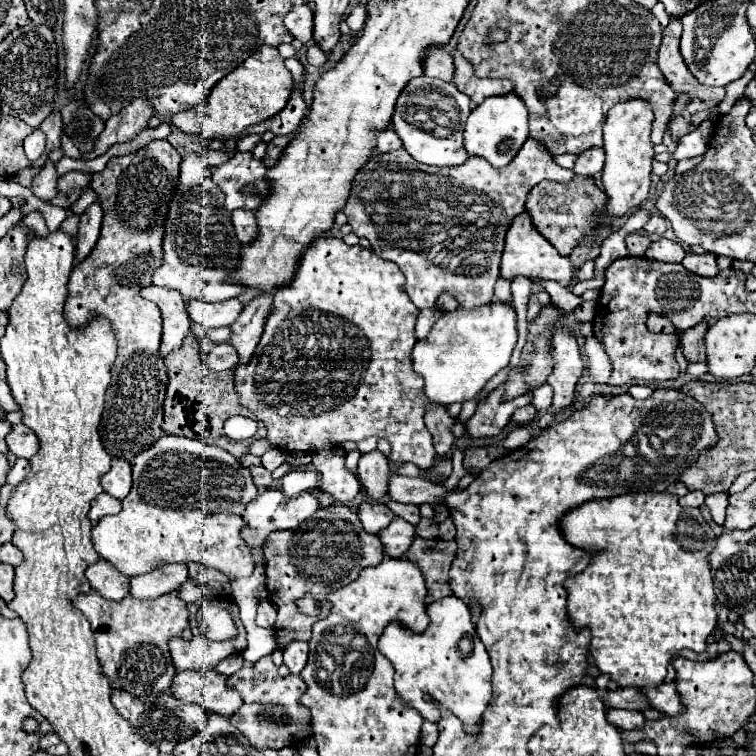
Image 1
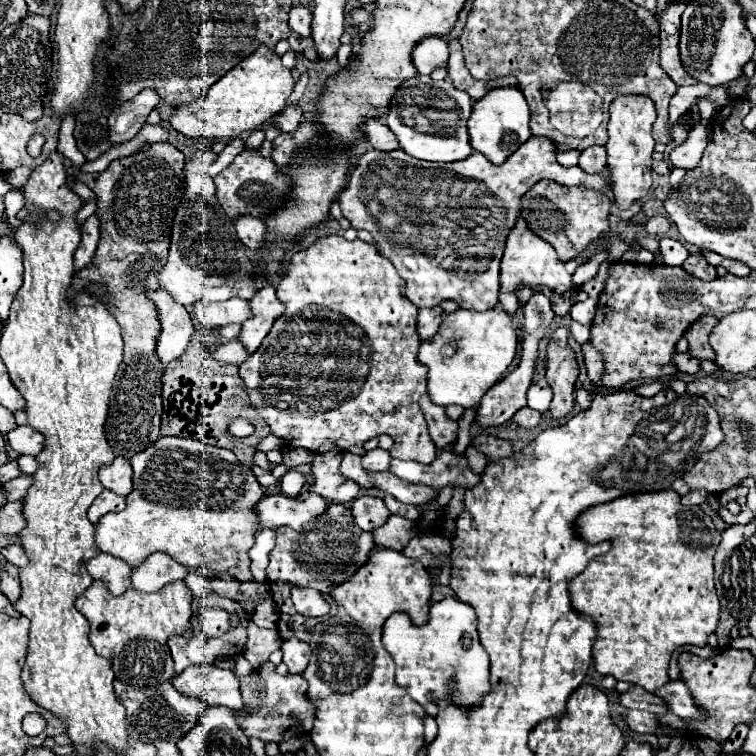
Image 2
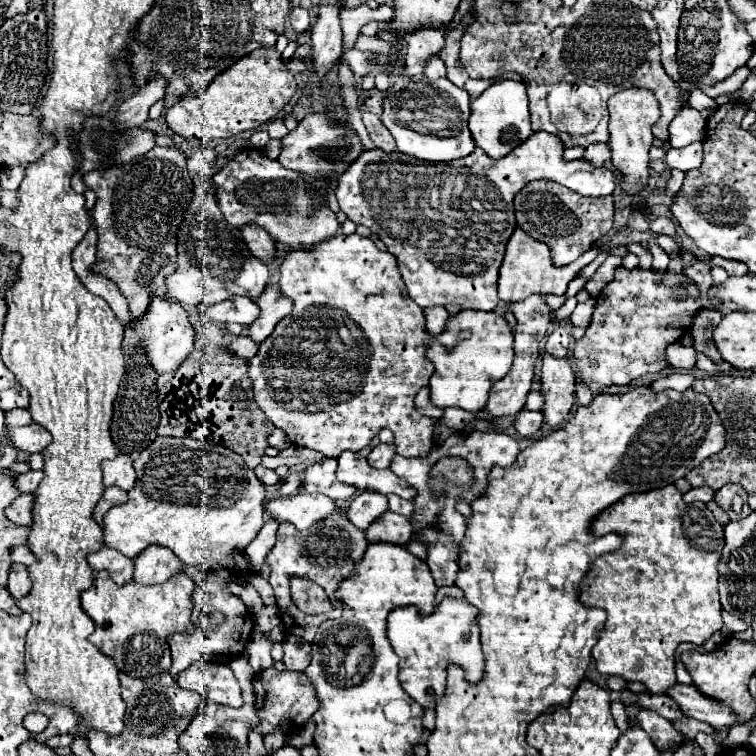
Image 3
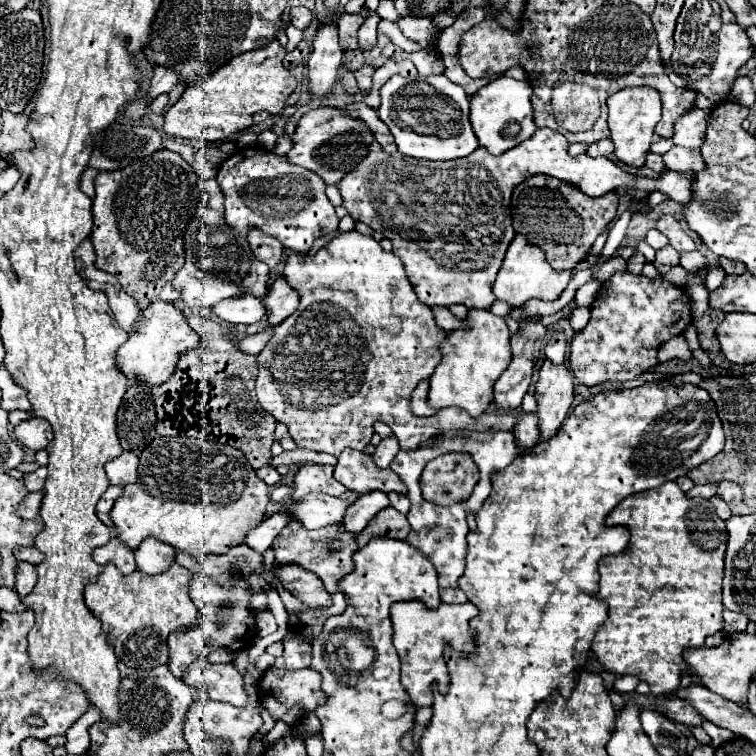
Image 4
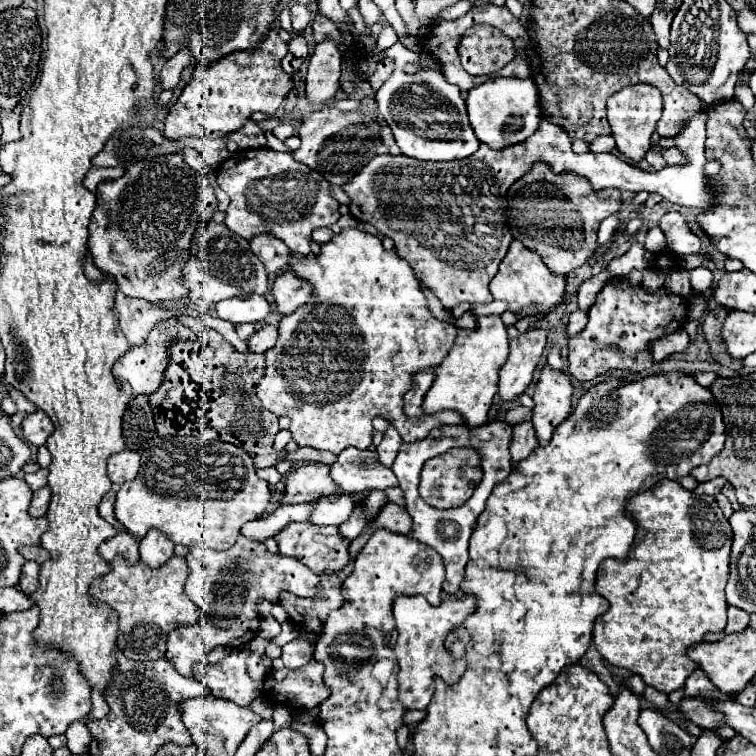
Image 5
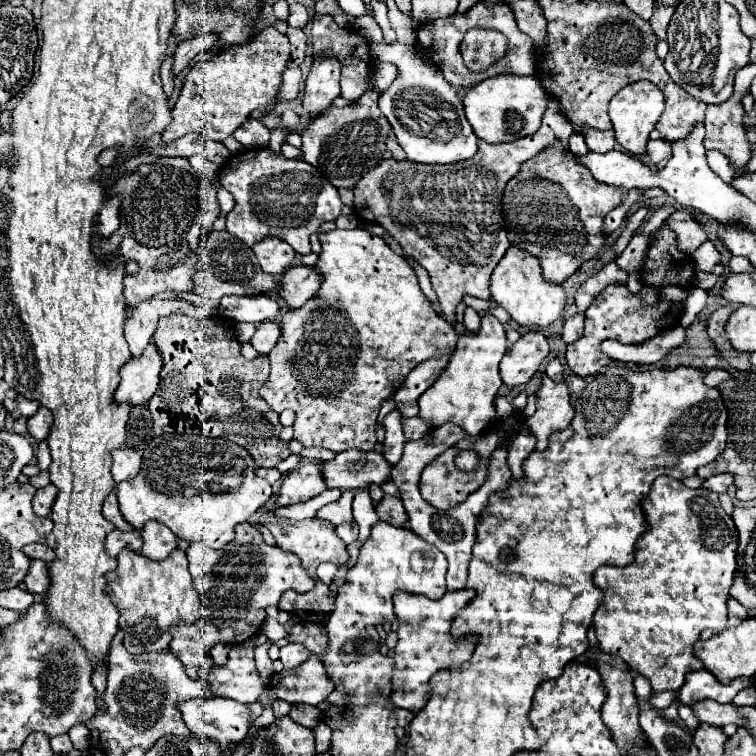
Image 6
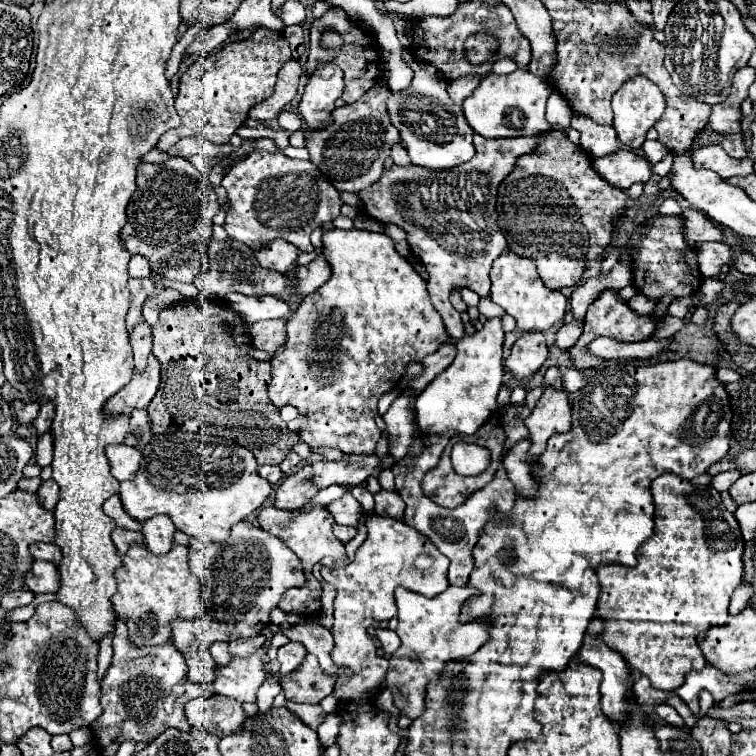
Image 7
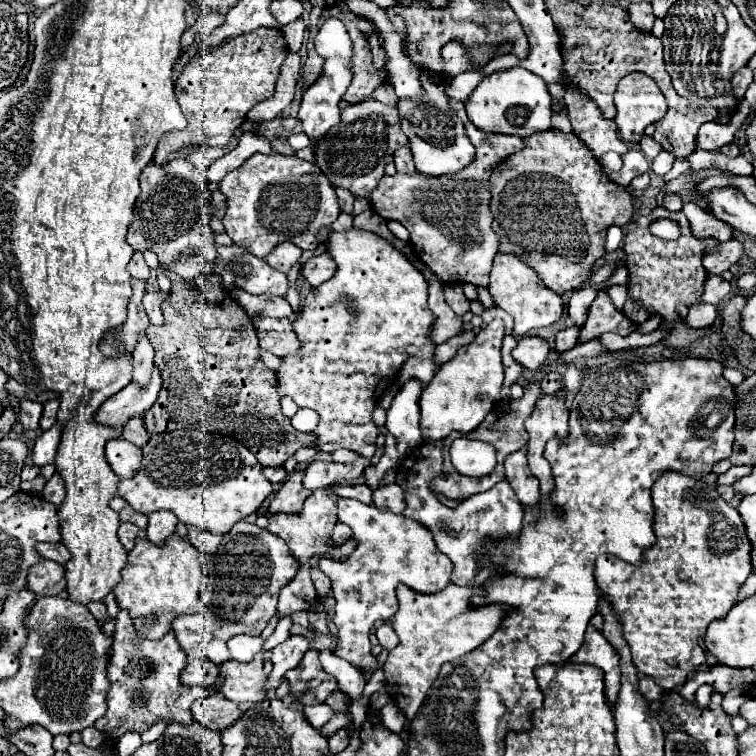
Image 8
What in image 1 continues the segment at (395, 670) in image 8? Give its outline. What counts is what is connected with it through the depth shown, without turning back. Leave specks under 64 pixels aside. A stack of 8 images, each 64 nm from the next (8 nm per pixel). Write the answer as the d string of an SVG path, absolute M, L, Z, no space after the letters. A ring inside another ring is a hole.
M456 596L428 606L430 624L422 634L412 634L400 624L390 624L378 640L378 650L394 666L394 688L406 706L418 710L424 720L438 722L438 704L458 716L468 734L480 730L484 708L492 700L492 666L484 644L470 620L470 608Z

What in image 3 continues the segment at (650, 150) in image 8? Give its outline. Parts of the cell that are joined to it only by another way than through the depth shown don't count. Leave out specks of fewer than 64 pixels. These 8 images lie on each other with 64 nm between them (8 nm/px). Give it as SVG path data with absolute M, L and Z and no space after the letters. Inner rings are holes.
M704 140L692 142L684 148L670 148L666 152L666 158L664 158L666 166L668 168L678 168L682 172L700 168L700 164L702 164L702 144L704 144Z

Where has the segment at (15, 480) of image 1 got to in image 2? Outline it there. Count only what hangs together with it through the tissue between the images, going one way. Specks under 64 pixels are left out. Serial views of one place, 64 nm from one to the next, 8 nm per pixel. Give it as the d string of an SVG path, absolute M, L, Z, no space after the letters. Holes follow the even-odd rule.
M21 455L17 461L19 468L21 470L21 475L34 474L38 469L38 463L34 456Z

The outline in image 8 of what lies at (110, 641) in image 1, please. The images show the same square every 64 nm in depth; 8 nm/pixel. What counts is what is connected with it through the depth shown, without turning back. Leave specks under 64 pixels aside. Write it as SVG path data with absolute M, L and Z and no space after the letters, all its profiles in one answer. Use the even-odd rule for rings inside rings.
M172 534L166 544L154 546L150 540L136 540L136 546L128 552L128 562L122 570L122 578L114 588L114 596L120 610L128 610L136 620L134 628L140 636L158 640L168 634L170 622L180 614L192 614L198 610L198 594L202 584L202 564L196 548Z

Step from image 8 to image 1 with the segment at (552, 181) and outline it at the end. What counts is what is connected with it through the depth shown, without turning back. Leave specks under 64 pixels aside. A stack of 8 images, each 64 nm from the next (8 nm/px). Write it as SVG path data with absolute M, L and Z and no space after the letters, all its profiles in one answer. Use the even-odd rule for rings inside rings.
M576 176L568 184L544 180L536 184L526 200L526 210L532 216L536 230L562 254L568 256L572 248L576 248L592 230L594 216L598 216L600 208L604 208L606 194L590 176Z

